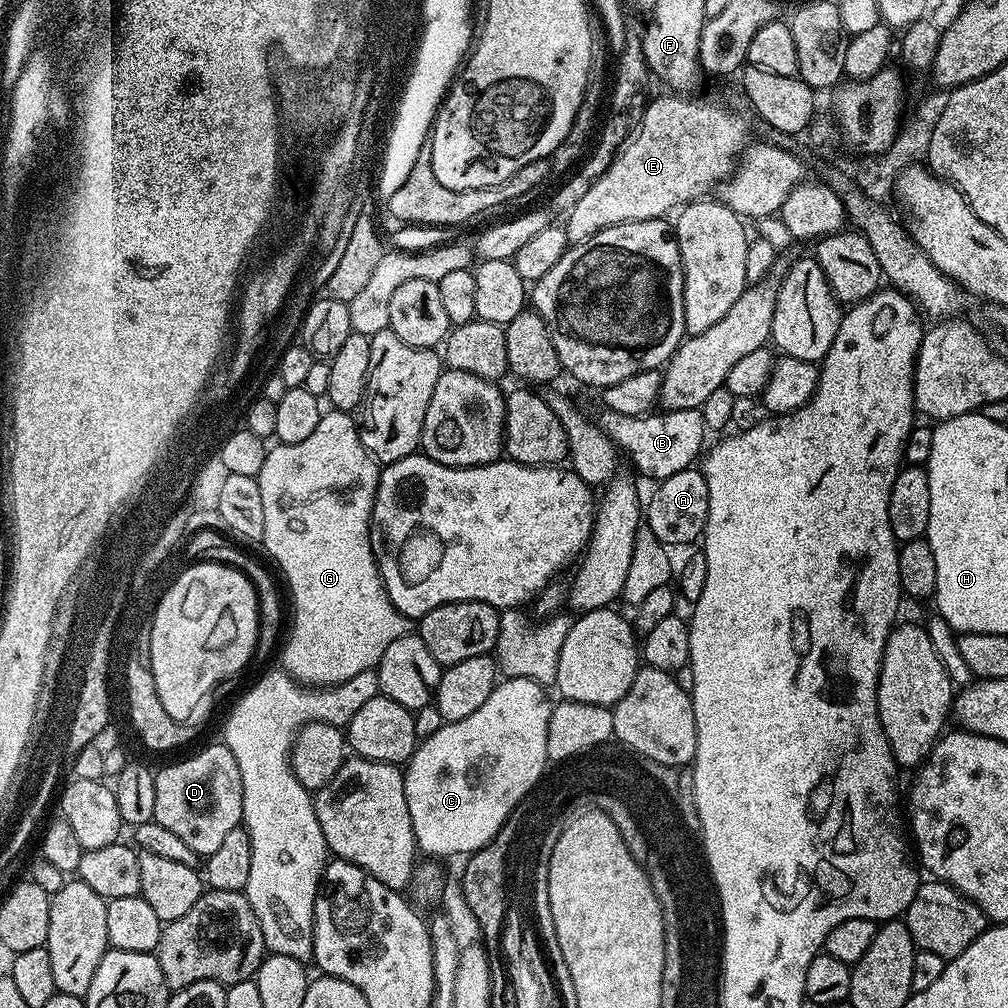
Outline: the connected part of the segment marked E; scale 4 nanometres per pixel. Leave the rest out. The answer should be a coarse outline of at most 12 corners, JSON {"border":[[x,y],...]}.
{"border":[[649,99],[568,209],[569,245],[707,197],[748,120],[720,100]]}

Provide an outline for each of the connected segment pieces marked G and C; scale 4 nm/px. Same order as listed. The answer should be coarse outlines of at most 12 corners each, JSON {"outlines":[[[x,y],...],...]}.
{"outlines":[[[325,411],[256,476],[292,591],[282,668],[373,671],[409,617],[368,528],[380,481]],[[510,677],[403,769],[416,847],[486,847],[549,763],[553,701]]]}

